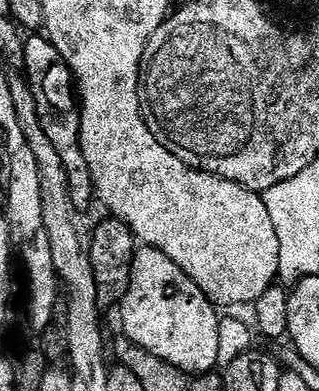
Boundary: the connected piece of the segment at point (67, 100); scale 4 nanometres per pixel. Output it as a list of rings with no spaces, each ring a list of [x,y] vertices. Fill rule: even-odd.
[[[28,35],[23,45],[25,46],[25,79],[36,99],[37,117],[40,118],[46,137],[57,150],[62,165],[65,166],[69,179],[69,196],[74,207],[84,214],[90,213],[96,194],[92,174],[89,171],[89,162],[85,162],[85,154],[81,154],[81,118],[77,85],[71,75],[71,68],[63,61],[61,54],[52,46],[46,35]]]

